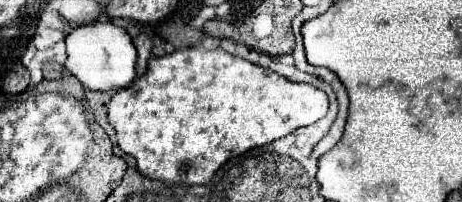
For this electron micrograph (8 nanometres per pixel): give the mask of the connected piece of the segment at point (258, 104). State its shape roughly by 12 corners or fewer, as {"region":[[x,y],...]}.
{"region":[[223,48],[111,98],[143,176],[207,184],[321,120],[327,94]]}

